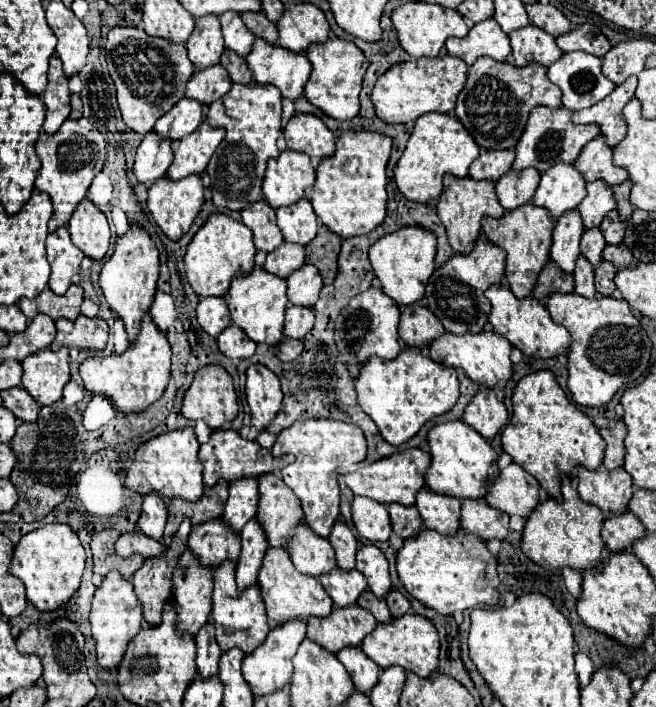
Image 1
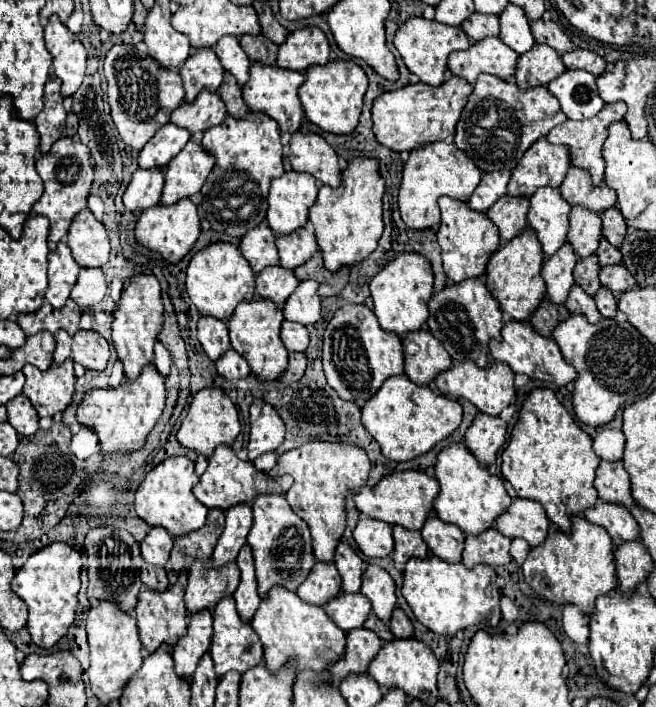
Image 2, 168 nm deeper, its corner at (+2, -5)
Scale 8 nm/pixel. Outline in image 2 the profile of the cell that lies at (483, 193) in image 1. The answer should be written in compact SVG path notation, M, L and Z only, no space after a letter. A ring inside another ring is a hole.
M447 196L439 198L441 206L441 226L437 230L437 240L441 244L441 256L443 256L443 270L453 282L461 282L473 276L481 276L487 266L487 258L491 250L497 250L501 238L499 228L487 218L485 212L471 210L467 202L451 200Z

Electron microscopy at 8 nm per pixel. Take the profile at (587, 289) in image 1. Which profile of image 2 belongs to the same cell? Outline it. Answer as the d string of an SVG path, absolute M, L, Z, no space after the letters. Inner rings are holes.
M575 284L575 286L571 288L565 306L569 308L569 312L581 312L581 314L585 314L589 322L597 322L597 320L601 318L599 310L597 310L597 306L595 306L593 296L585 294L585 290L581 290L579 284Z

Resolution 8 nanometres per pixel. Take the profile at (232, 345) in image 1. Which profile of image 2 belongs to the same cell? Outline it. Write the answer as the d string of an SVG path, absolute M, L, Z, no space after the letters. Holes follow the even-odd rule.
M229 348L229 350L215 362L215 366L217 366L217 372L219 372L221 376L225 376L227 380L245 378L245 376L251 372L251 368L247 366L247 360L245 360L239 352L235 352L233 348Z

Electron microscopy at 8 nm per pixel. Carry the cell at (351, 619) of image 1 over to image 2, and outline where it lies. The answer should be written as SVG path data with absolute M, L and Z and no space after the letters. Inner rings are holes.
M353 628L347 632L347 644L341 658L331 662L329 672L335 680L343 680L353 672L367 672L369 662L381 648L381 638L369 628Z

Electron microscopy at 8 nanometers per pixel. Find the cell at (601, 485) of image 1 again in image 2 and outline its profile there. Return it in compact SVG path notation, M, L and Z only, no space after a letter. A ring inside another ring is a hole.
M599 500L595 506L585 510L585 518L593 524L599 524L607 530L613 544L621 544L625 540L637 540L639 538L639 526L629 514L629 510L621 504L603 502Z

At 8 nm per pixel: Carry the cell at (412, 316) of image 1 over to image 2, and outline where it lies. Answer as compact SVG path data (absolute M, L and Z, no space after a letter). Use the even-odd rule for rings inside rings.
M427 328L403 334L401 342L405 354L405 374L417 384L429 384L439 370L447 370L447 366L453 364L445 346L433 338Z

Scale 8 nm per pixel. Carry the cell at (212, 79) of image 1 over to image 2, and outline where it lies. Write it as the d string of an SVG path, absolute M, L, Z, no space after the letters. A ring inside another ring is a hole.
M203 90L193 102L183 102L179 108L173 110L171 122L177 126L187 128L189 132L203 132L207 126L215 126L223 122L227 108L217 92Z

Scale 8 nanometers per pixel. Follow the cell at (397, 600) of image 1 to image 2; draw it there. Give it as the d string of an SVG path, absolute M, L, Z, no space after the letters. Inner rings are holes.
M401 608L393 610L391 620L389 620L389 628L395 634L395 638L411 638L413 636L411 620L409 620L409 616Z

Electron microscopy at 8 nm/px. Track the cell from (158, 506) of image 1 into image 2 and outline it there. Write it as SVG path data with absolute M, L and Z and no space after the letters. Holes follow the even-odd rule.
M153 526L141 542L141 556L145 558L147 564L165 568L171 546L173 546L173 538L169 536L169 532L163 530L161 526Z

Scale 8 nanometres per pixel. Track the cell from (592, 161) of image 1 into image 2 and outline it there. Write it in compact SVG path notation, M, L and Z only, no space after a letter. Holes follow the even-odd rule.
M571 166L571 170L567 172L567 178L563 180L559 190L561 190L563 198L567 202L571 202L573 206L581 204L595 212L603 212L617 202L617 194L613 188L609 188L605 182L595 186L591 180L591 174L577 166Z

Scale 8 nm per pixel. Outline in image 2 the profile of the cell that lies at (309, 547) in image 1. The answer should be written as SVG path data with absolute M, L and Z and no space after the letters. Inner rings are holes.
M315 560L315 566L309 570L303 584L297 588L299 598L305 602L315 602L319 606L327 604L341 590L341 578L331 562Z

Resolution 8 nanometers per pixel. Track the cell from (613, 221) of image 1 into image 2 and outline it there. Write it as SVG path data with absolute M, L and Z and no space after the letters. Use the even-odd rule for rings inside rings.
M607 238L601 240L601 244L599 244L599 248L597 248L597 256L599 256L599 264L601 264L601 266L621 262L621 252L619 252L619 248L611 246L611 244L607 242Z

